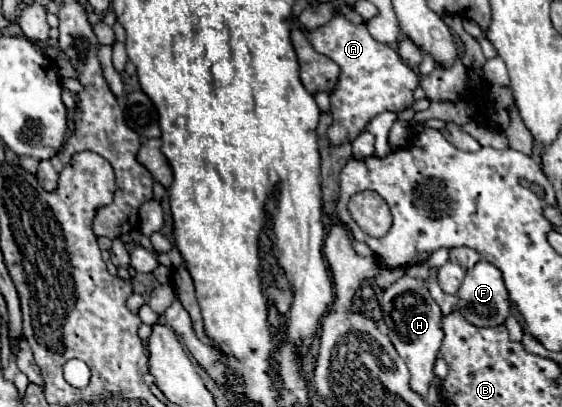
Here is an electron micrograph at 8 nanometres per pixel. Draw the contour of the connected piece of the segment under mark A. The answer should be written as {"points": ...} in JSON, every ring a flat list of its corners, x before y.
{"points":[[334,16,322,28,308,32,314,50,330,56,340,66,340,80,330,94,334,124,328,138,334,146,354,140,364,126,382,112,402,112,412,106,414,90,418,88,418,74,402,62,402,58,388,46,376,42,364,24,350,24,344,16]]}

